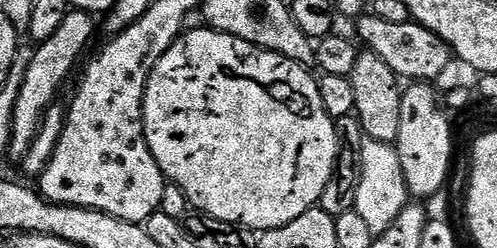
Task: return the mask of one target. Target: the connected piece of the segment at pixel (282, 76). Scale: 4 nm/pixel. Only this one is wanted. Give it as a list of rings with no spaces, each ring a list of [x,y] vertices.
[[[201,27],[189,28],[177,37],[175,43],[158,59],[148,77],[148,86],[144,92],[144,134],[146,143],[171,184],[182,187],[189,206],[193,210],[210,215],[214,219],[222,219],[226,223],[241,225],[243,229],[267,231],[277,229],[302,215],[308,209],[319,206],[320,197],[326,191],[326,183],[330,183],[332,172],[336,166],[336,156],[340,150],[340,141],[336,138],[336,121],[326,115],[326,107],[322,107],[322,95],[318,95],[317,78],[311,77],[305,66],[296,61],[286,59],[282,55],[272,53],[268,49],[257,49],[255,45],[246,43],[229,33],[219,33],[217,29]]]

